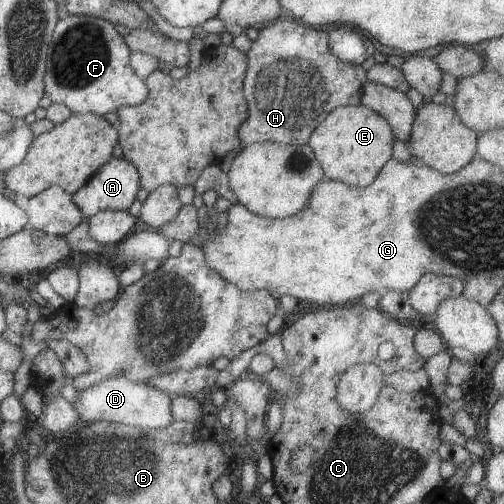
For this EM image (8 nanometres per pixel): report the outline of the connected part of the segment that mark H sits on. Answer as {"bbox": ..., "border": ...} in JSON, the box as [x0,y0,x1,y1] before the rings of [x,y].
{"bbox":[236,18,367,145],"border":[[[289,18],[258,30],[258,37],[245,52],[247,66],[242,82],[246,100],[246,117],[236,133],[243,144],[276,142],[290,145],[305,145],[312,130],[336,106],[359,105],[362,84],[367,81],[361,65],[340,61],[328,47],[327,28],[314,28],[295,24]]]}

